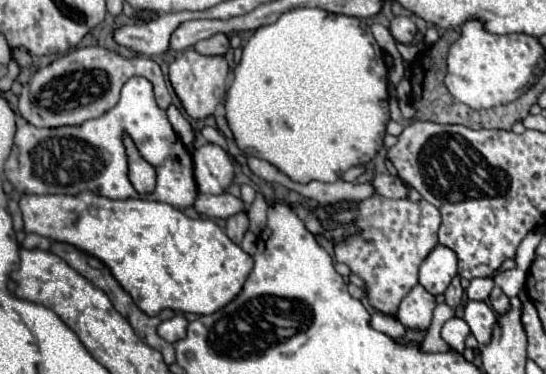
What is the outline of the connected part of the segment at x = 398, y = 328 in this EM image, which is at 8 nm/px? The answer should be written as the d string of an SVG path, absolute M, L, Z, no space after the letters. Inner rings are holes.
M375 311L371 315L371 327L375 327L381 333L387 333L393 339L401 339L405 335L405 327L395 317L385 315L385 313L379 313L379 311Z

